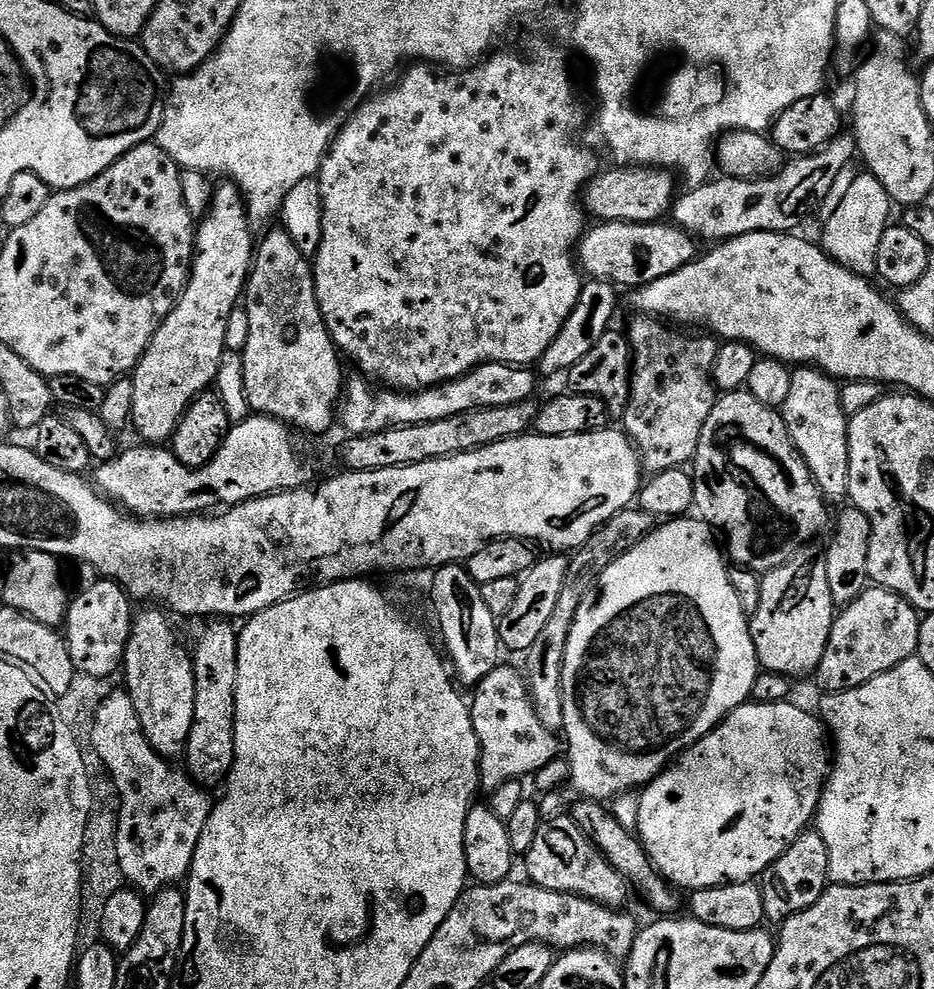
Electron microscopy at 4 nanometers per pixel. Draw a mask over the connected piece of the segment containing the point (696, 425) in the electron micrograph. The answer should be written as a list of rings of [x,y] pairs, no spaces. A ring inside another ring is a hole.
[[[655,316],[633,317],[632,325],[626,328],[632,347],[632,385],[622,421],[623,431],[636,445],[645,473],[684,468],[696,459],[702,426],[706,426],[706,418],[710,418],[710,410],[714,410],[718,399],[712,367],[720,353],[720,344],[708,334],[683,336],[675,332],[680,330]]]

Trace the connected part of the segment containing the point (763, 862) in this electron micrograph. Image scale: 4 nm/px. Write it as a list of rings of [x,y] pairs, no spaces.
[[[749,702],[741,704],[727,716],[713,732],[707,732],[697,744],[680,753],[678,759],[669,764],[659,776],[655,776],[649,784],[644,785],[640,792],[638,806],[638,826],[636,832],[644,851],[652,860],[656,871],[677,889],[695,890],[698,888],[713,888],[719,884],[742,884],[763,877],[764,871],[774,863],[785,850],[813,823],[816,808],[820,804],[820,795],[828,783],[830,771],[830,744],[826,739],[826,728],[819,715],[799,708],[793,702],[783,704],[758,704]]]

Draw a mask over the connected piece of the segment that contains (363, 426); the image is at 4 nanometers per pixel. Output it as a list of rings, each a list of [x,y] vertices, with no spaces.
[[[479,364],[477,368],[460,376],[457,380],[448,380],[444,384],[436,384],[432,388],[423,388],[420,392],[400,393],[395,390],[379,390],[370,380],[359,374],[347,377],[342,388],[342,395],[338,401],[338,420],[348,434],[352,436],[365,436],[374,434],[378,430],[387,428],[401,428],[411,424],[425,424],[442,418],[450,418],[459,412],[469,412],[475,408],[493,408],[494,406],[510,406],[523,400],[532,400],[532,391],[536,388],[538,376],[535,371],[524,366],[513,366],[511,364]]]

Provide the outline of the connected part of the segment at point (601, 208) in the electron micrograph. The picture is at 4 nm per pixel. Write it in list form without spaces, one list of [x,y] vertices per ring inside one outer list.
[[[612,166],[609,172],[597,171],[588,181],[582,192],[582,203],[589,217],[593,221],[613,224],[626,222],[627,224],[651,224],[665,219],[672,211],[672,205],[678,195],[676,189],[677,177],[671,171],[651,166]]]

